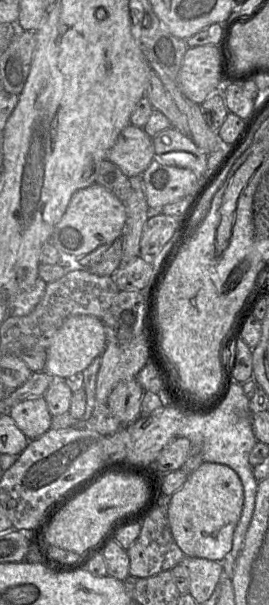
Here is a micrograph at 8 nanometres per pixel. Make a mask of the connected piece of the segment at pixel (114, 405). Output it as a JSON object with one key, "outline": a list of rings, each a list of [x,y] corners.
{"outline":[[[135,378],[121,381],[112,390],[107,405],[111,413],[122,423],[122,427],[140,417],[143,393],[143,388]]]}

